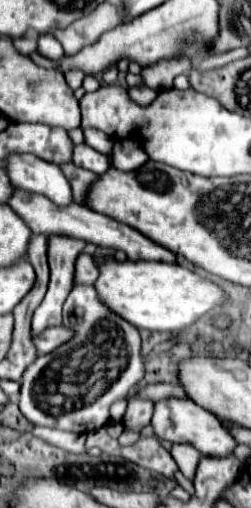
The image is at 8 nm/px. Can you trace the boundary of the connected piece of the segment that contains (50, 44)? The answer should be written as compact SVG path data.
M46 33L46 35L40 35L38 39L38 53L42 53L48 59L60 59L62 47L50 33Z

